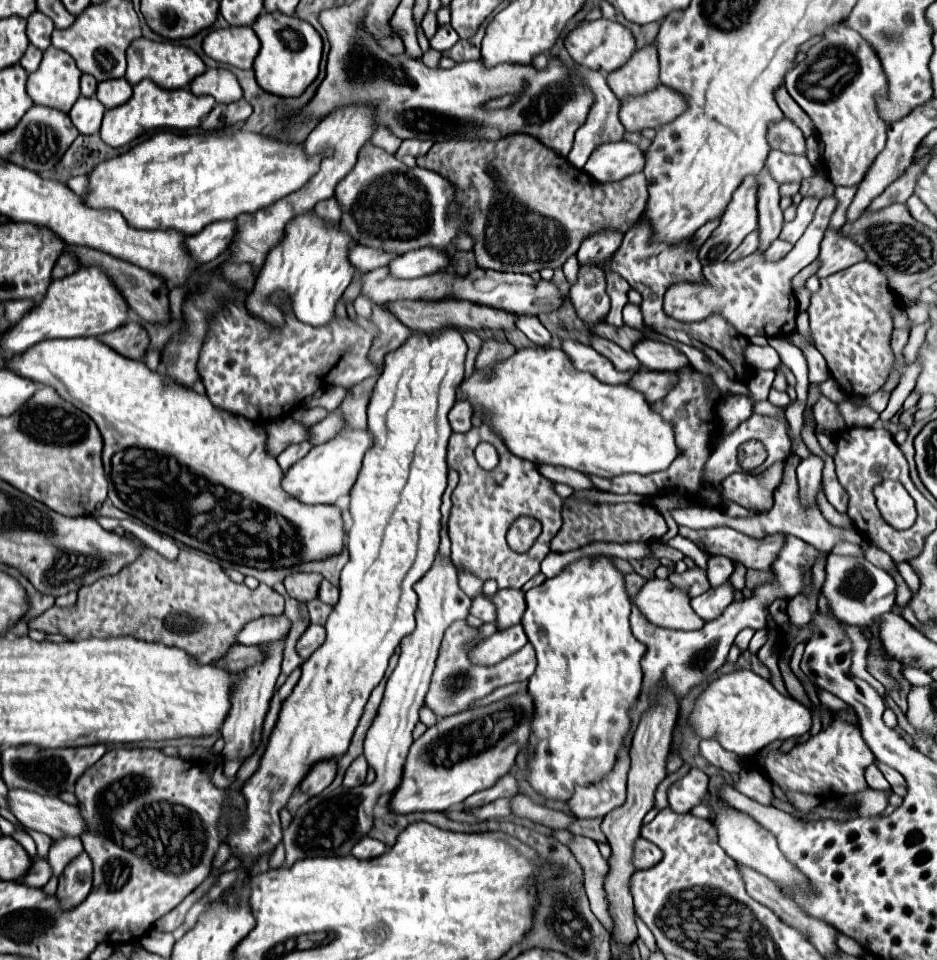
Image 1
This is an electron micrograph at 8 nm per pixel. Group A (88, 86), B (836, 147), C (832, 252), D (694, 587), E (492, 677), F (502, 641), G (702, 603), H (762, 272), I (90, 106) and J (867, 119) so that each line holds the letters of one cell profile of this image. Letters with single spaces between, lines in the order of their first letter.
A
B J
C
D
E
F
G
H
I

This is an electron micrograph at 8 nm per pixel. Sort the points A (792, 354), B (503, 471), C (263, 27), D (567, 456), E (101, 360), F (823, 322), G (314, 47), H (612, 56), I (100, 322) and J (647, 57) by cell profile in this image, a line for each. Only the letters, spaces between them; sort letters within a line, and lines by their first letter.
A
B
C G
D
E
F
H
I
J

